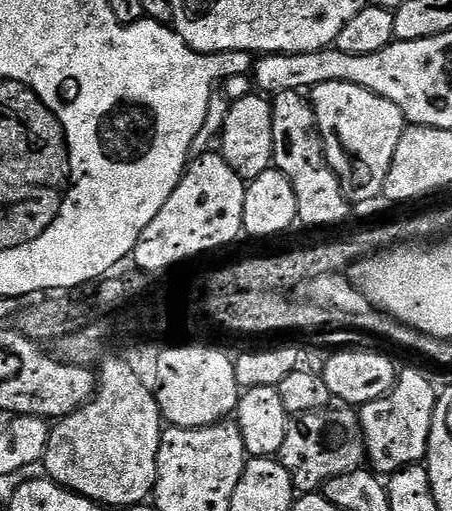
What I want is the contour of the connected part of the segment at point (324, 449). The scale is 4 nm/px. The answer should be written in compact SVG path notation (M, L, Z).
M327 407L297 414L288 423L284 447L280 447L277 460L282 462L284 471L288 471L299 494L319 492L332 479L363 468L367 464L366 442L362 439L358 409Z

